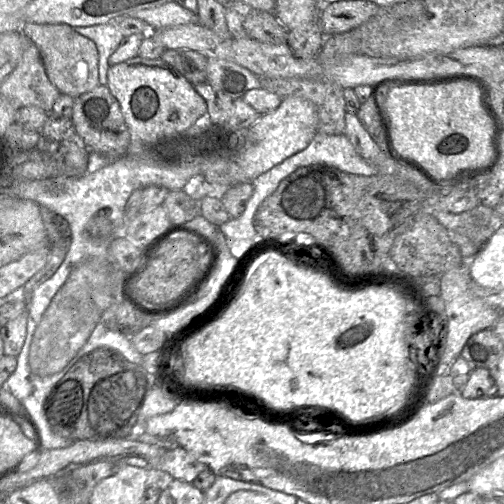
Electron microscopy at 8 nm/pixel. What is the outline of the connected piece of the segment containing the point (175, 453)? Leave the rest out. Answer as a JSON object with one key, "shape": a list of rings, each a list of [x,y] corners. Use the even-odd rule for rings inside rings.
{"shape":[[[185,449],[165,450],[158,465],[150,466],[169,473],[173,478],[192,483],[202,472],[209,471],[207,465],[196,460]]]}

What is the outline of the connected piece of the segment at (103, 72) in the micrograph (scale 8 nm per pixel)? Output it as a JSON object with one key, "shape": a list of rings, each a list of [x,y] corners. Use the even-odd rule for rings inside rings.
{"shape":[[[110,22],[74,28],[96,43],[99,52],[99,85],[107,85],[109,58],[124,38],[123,33],[117,25]]]}

